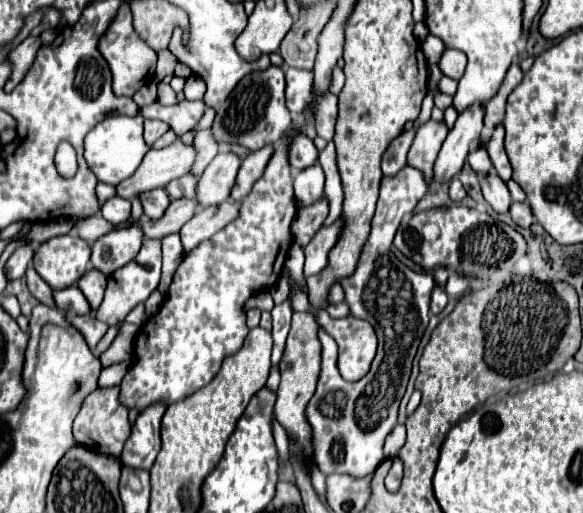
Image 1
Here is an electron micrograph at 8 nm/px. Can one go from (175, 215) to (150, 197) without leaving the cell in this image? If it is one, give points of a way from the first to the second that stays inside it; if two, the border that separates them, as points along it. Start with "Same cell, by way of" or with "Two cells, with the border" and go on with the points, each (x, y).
Two cells, with the border (144, 217), (152, 220), (161, 219), (161, 217), (165, 215), (165, 211), (167, 211), (167, 209), (169, 208), (169, 205), (172, 203), (172, 200)

